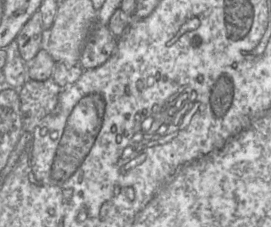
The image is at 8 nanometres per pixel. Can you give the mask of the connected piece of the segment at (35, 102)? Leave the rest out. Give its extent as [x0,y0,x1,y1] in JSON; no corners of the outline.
[18,80,62,134]

